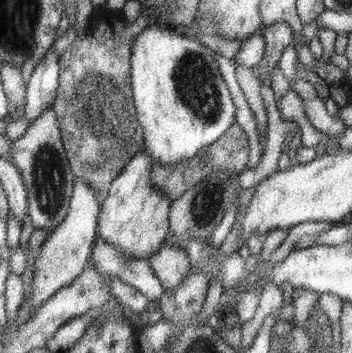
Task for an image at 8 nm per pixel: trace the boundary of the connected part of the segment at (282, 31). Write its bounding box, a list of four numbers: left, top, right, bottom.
[257,21,294,86]

